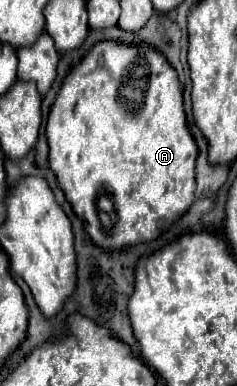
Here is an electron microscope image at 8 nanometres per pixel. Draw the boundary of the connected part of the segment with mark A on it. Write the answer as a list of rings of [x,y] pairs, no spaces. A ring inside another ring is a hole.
[[[103,40],[97,46],[93,46],[91,52],[81,60],[81,64],[69,72],[69,76],[65,78],[65,82],[55,98],[55,104],[53,104],[53,108],[49,112],[49,120],[47,120],[47,142],[49,142],[49,166],[57,176],[59,188],[65,192],[65,198],[71,204],[71,208],[75,210],[75,214],[83,220],[83,226],[89,232],[89,236],[93,238],[93,242],[105,250],[123,250],[123,248],[129,248],[135,244],[155,240],[165,228],[169,228],[175,220],[179,220],[195,202],[197,144],[187,128],[187,118],[185,118],[185,110],[183,110],[183,94],[181,94],[181,86],[177,80],[177,72],[161,52],[157,52],[155,48],[151,48],[147,44],[123,46],[119,42]],[[131,104],[141,104],[141,108],[133,110]]]

